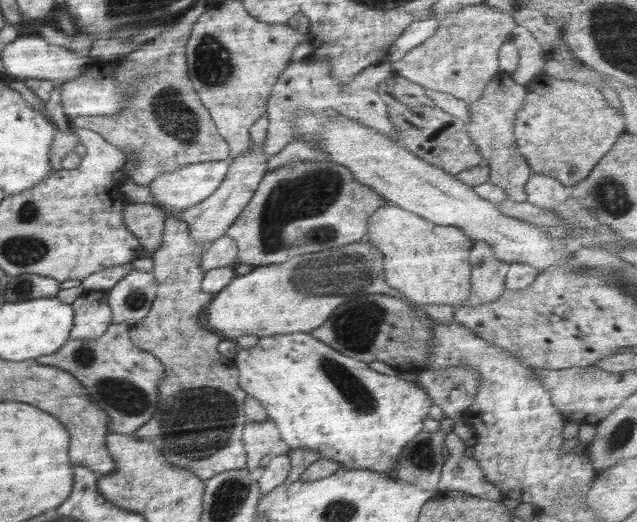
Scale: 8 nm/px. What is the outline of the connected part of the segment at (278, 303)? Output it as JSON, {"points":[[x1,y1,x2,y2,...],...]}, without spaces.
{"points":[[356,243,336,247,332,250,302,254,282,264,255,267,249,274,236,277,221,292,213,295,213,300,203,310,205,328,221,334,227,340,234,341,241,336,274,336,281,333,310,332,327,322,335,308,347,300,367,294,385,294,399,296,399,291,386,284,384,278,383,254,371,244]]}

